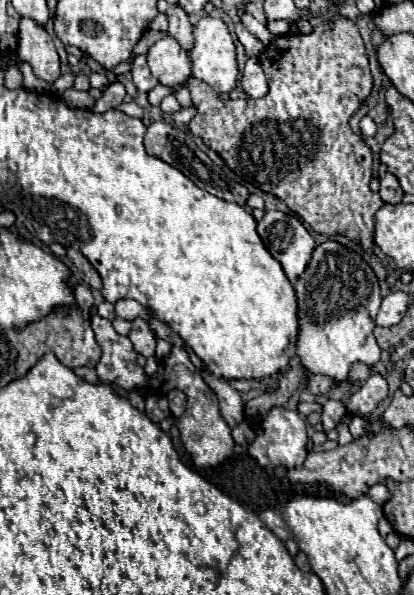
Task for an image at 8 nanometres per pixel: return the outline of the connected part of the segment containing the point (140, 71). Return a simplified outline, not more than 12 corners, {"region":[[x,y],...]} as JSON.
{"region":[[143,54],[135,58],[131,74],[141,92],[159,84],[149,72]]}

